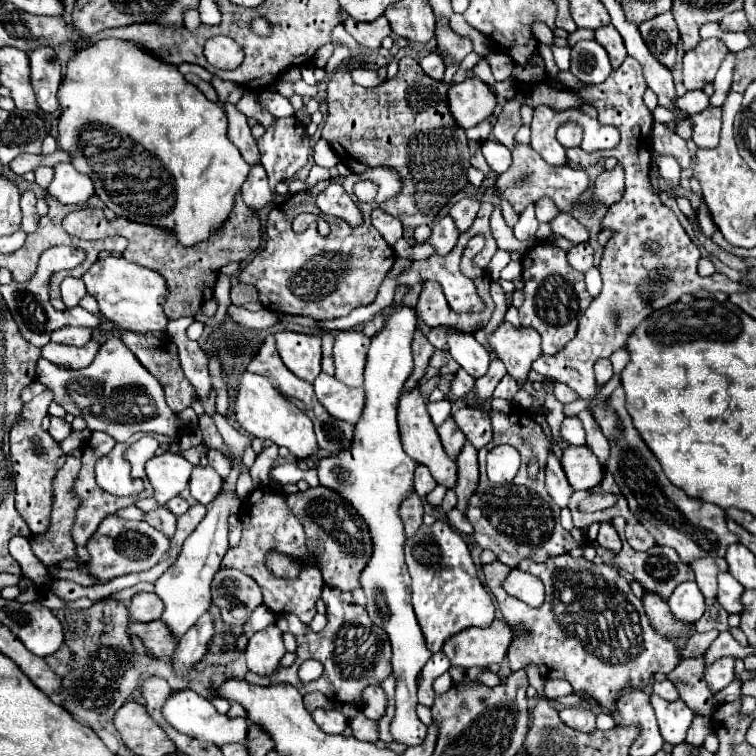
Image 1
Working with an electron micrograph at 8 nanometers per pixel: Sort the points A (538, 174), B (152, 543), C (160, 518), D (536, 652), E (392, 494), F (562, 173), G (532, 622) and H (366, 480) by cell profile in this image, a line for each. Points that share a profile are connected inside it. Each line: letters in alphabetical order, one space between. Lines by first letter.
A F
B
C
D G
E H

